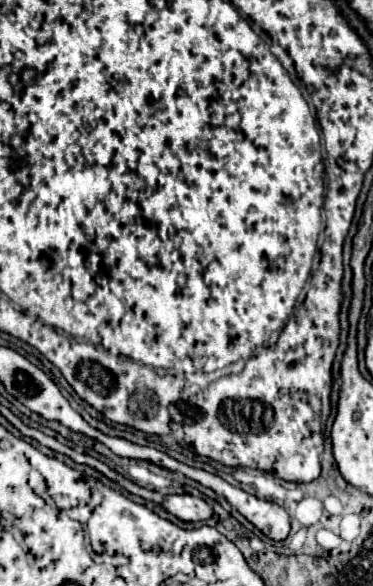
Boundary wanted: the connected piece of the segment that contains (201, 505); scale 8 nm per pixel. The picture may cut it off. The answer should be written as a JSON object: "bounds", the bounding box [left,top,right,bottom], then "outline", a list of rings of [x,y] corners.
{"bounds":[160,494,212,522],"outline":[[[174,494],[174,496],[162,496],[160,504],[174,514],[176,518],[184,522],[206,522],[212,516],[212,506],[196,496],[190,494]]]}

